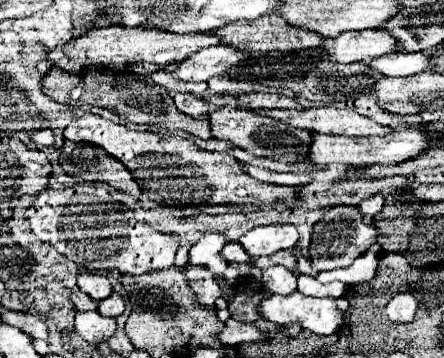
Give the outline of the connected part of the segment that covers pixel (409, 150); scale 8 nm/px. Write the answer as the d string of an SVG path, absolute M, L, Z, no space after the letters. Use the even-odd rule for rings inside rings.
M399 127L383 137L337 137L337 135L321 135L311 133L309 157L307 163L327 165L327 163L347 163L353 167L361 165L395 165L407 161L409 157L419 155L427 147L427 137L419 127Z

